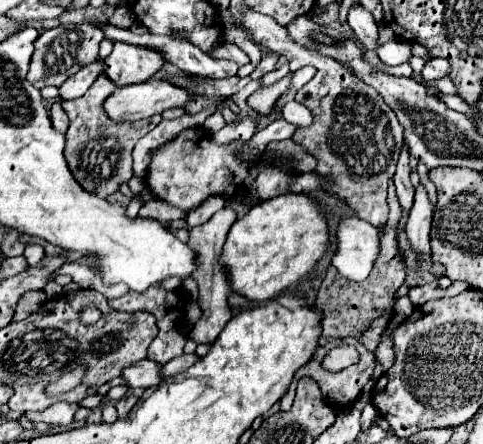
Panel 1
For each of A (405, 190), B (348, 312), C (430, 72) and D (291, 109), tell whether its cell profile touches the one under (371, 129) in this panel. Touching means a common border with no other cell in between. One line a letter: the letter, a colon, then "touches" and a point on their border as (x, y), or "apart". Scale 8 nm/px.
A: touches (397, 161)
B: touches (388, 212)
C: apart
D: touches (309, 112)

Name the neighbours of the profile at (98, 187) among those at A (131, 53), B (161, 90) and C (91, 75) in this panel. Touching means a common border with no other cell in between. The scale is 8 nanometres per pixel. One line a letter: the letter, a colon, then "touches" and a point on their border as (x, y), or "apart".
A: touches (110, 79)
B: touches (126, 120)
C: touches (86, 90)

